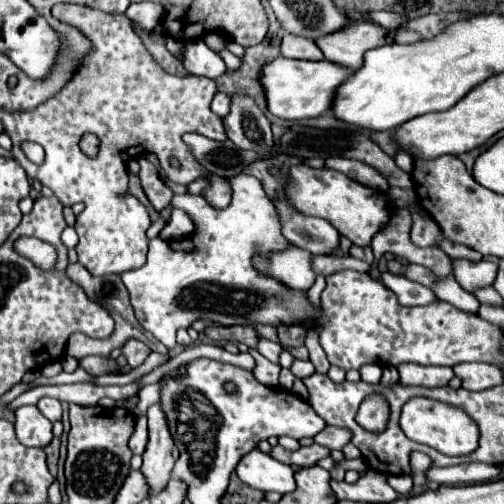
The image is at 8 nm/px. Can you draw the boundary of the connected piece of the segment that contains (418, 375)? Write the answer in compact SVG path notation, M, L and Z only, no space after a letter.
M400 364L400 384L402 386L424 386L424 388L442 388L452 378L454 372L450 366L418 366L418 364Z

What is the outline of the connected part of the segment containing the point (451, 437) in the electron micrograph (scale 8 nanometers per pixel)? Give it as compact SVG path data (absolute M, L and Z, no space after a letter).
M412 398L402 408L400 426L404 434L414 442L426 444L446 456L466 456L478 448L478 426L472 418L470 420L468 418L470 416L466 416L466 412L462 412L460 408L434 402L428 398Z

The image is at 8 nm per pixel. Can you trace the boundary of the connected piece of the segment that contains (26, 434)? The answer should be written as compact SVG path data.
M36 406L16 410L16 436L24 446L48 446L52 440L52 422L46 420Z

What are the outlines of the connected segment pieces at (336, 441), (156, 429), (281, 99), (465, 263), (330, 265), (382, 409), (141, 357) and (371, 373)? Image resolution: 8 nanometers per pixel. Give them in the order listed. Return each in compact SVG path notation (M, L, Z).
M326 426L318 436L314 436L314 442L324 444L330 450L342 450L352 438L352 432L348 428L338 426Z
M160 404L148 408L148 446L144 450L144 464L140 472L146 476L146 484L150 484L150 496L162 492L170 482L170 472L174 466L172 458L172 436L166 426L164 412Z
M278 56L276 60L268 62L260 70L260 86L264 88L268 112L284 118L284 120L302 120L302 118L316 118L324 112L330 112L332 94L334 90L352 76L354 70L342 68L328 60L308 62L308 60L290 60Z
M454 260L454 276L456 282L470 294L474 294L478 288L492 286L496 280L498 264L490 260L470 262L470 260Z
M312 256L312 266L316 270L316 274L322 274L322 276L330 276L334 272L340 272L344 269L353 269L359 272L370 271L370 265L363 260L356 259L352 256Z
M370 396L368 400L364 400L364 404L358 410L358 422L360 426L366 426L372 432L378 432L386 426L388 420L388 404L378 398L378 396Z
M128 340L120 350L122 350L122 356L126 358L130 368L138 368L150 354L150 348L140 340Z
M364 366L360 368L360 374L362 374L362 380L364 382L380 382L380 376L382 376L382 368L380 366Z

